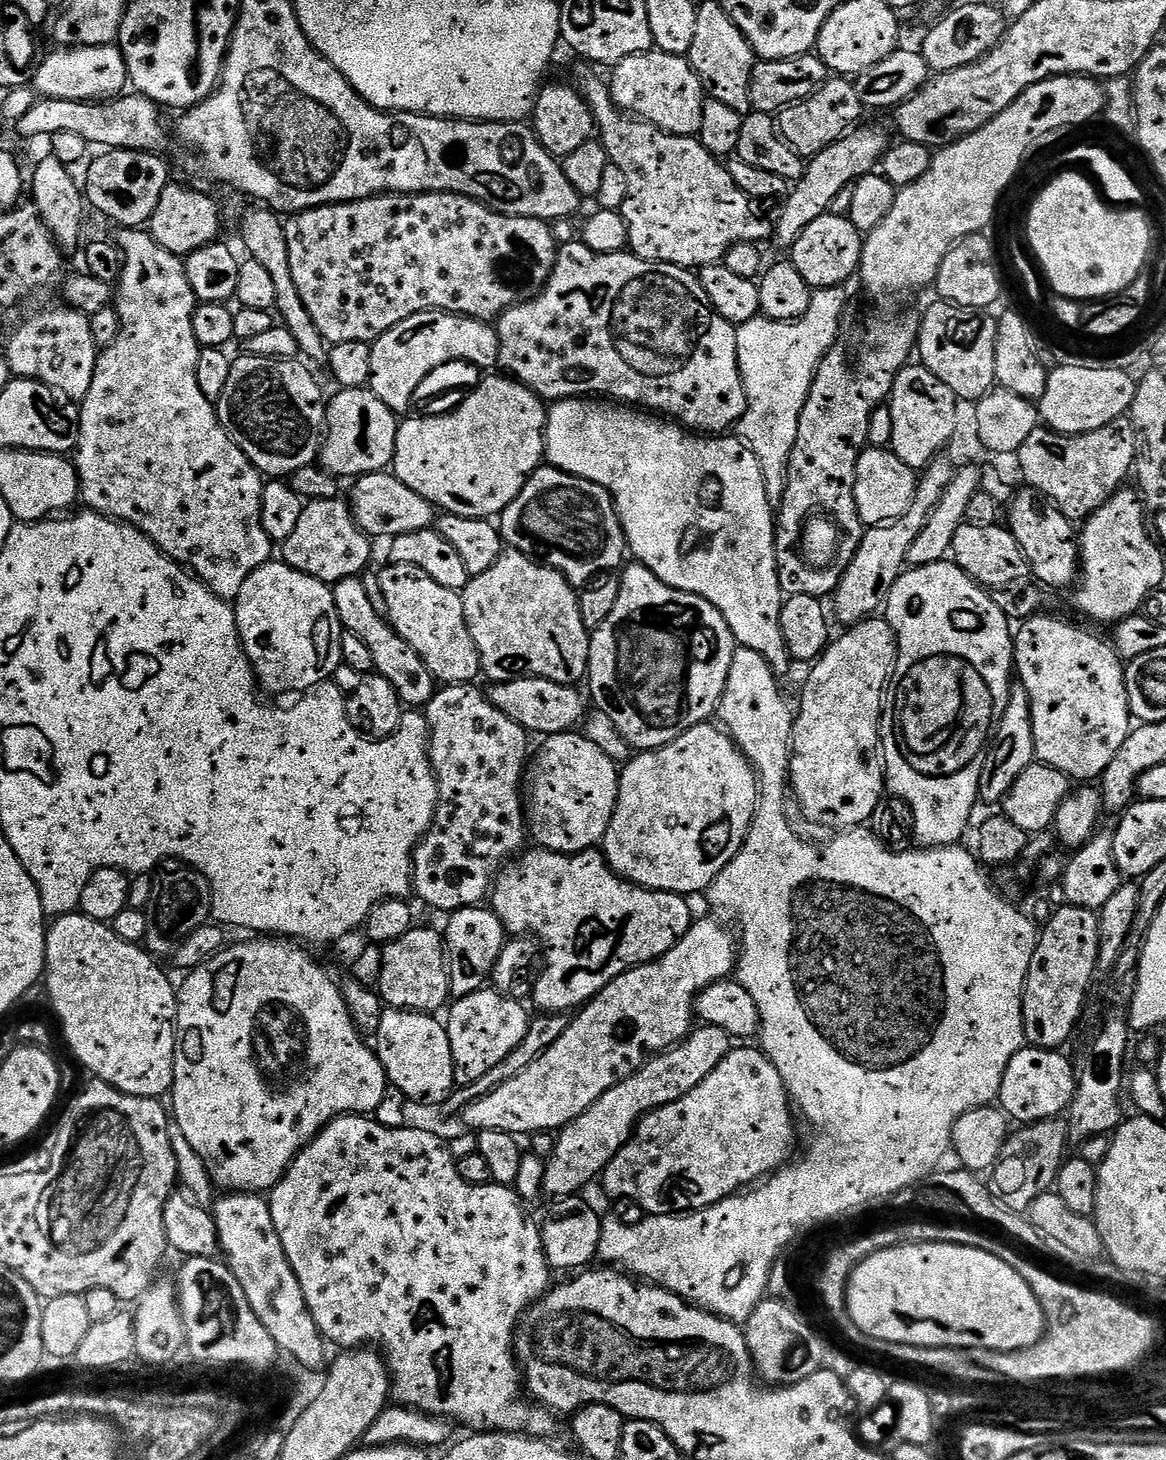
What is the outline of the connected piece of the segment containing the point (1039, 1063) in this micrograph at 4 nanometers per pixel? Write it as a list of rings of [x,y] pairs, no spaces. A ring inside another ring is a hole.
[[[1025,1046],[1018,1054],[1014,1054],[1014,1058],[1010,1058],[1010,1066],[1006,1066],[1006,1074],[1002,1078],[998,1104],[1013,1121],[1020,1120],[1021,1125],[1036,1124],[1039,1120],[1054,1120],[1067,1113],[1075,1096],[1078,1072],[1074,1064],[1072,1068],[1071,1062],[1063,1056],[1064,1054],[1060,1050]]]

